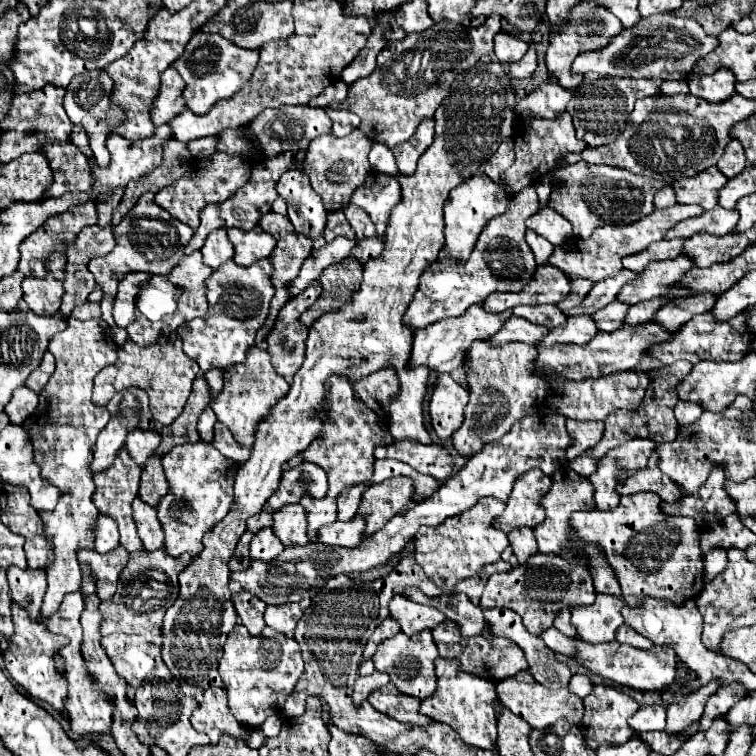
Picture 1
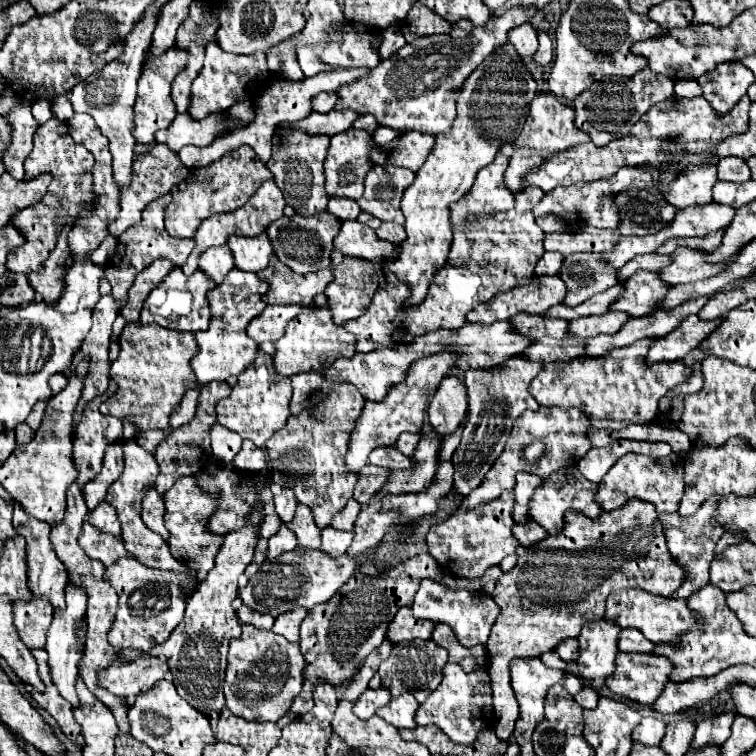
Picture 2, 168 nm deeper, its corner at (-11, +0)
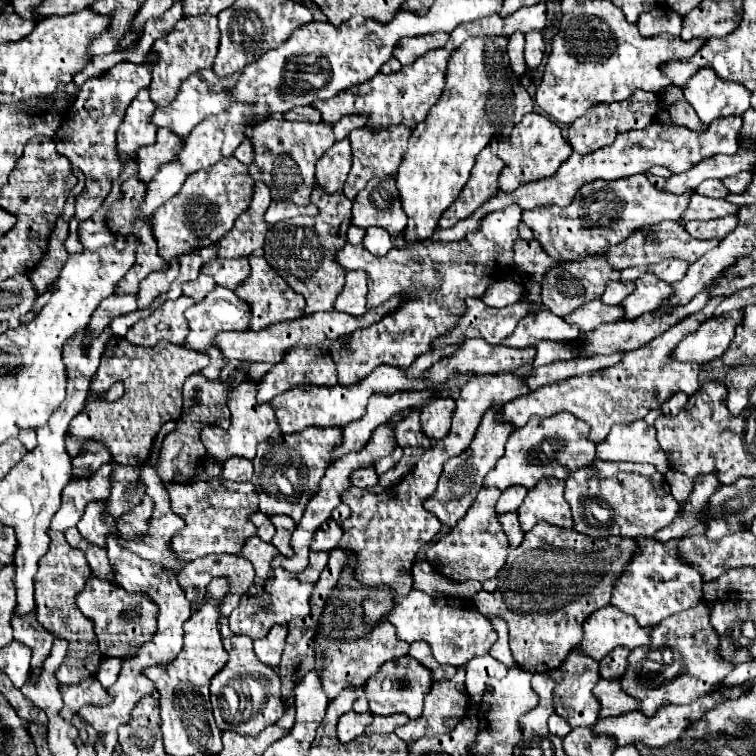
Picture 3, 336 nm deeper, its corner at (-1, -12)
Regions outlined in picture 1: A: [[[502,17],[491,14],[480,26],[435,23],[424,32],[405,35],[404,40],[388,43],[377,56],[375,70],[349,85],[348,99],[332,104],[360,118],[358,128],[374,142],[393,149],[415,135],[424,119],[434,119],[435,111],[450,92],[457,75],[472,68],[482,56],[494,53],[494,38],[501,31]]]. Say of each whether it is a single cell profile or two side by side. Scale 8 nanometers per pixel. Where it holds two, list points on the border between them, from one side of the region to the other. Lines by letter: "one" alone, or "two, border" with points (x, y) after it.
A: one

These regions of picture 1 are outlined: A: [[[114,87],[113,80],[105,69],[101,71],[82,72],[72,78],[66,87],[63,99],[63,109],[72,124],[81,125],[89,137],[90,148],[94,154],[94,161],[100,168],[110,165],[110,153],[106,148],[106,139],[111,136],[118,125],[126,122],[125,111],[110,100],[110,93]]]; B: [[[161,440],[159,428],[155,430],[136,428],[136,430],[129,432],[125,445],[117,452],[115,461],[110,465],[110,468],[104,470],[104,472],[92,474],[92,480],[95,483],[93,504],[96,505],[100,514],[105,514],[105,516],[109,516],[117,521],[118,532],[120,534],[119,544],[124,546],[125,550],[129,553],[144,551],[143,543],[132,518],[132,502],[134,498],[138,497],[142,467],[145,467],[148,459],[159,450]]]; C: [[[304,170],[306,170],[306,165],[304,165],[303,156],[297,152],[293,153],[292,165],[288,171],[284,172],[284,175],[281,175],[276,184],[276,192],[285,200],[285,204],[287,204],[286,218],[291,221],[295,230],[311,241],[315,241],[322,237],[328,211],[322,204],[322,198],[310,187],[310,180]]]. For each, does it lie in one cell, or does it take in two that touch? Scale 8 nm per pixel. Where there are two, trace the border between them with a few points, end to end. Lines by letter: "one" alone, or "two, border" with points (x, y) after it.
A: one
B: two, border (125, 445), (125, 449), (141, 467)
C: one

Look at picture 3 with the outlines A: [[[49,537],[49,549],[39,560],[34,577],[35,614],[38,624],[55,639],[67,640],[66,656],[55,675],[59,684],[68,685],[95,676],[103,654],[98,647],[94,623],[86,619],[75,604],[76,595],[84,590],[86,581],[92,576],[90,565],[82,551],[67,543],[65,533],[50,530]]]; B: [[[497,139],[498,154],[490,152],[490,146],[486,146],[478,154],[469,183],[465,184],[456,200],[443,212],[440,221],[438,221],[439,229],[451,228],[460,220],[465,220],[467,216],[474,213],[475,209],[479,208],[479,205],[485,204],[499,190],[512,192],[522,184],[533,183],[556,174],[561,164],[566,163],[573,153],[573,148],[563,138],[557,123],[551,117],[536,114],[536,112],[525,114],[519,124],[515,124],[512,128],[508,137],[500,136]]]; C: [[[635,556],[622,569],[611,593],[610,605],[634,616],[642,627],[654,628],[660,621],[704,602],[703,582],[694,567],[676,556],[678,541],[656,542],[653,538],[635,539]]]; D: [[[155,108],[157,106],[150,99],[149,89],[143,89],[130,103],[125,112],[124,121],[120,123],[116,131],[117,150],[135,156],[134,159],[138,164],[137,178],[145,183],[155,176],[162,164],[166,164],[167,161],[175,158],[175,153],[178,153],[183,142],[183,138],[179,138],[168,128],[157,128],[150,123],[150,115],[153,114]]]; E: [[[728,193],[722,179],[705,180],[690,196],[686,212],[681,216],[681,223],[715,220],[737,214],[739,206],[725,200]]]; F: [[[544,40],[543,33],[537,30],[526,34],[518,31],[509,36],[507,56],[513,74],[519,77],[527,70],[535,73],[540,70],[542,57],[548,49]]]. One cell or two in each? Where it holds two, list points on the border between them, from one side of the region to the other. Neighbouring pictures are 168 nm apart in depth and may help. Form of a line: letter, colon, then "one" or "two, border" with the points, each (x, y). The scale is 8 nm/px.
A: one
B: two, border (497, 154), (504, 163), (497, 180), (500, 189)
C: one
D: two, border (158, 128), (154, 142), (141, 146), (134, 155)
E: two, border (694, 191), (707, 197), (724, 199)
F: two, border (525, 34), (524, 62), (528, 69)

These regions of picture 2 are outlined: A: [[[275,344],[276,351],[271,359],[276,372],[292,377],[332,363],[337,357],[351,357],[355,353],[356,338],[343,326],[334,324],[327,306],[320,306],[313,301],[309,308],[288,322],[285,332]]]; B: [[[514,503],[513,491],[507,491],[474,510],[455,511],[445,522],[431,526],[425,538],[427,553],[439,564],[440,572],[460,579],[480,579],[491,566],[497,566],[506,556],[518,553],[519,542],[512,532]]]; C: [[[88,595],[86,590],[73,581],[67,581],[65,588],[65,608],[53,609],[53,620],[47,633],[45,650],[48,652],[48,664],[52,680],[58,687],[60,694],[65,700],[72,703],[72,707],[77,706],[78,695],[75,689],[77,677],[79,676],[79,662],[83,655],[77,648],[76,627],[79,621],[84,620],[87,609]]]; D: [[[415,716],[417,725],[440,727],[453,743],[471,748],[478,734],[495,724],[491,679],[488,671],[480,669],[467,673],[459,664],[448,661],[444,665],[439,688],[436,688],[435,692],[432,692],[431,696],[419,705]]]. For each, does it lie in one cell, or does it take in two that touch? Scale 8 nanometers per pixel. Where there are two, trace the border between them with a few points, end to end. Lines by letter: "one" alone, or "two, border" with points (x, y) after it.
A: one
B: one
C: one
D: one

